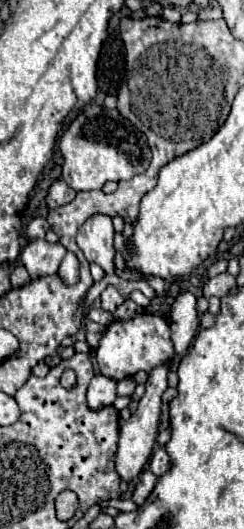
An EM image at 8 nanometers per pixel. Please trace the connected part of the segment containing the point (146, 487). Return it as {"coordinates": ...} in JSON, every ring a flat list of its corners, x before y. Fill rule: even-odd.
{"coordinates":[[145,471,145,473,141,475,135,491,133,491,133,501,135,501,137,505,141,505,141,503,151,495,155,483,157,483,157,477,155,477,151,471]]}

